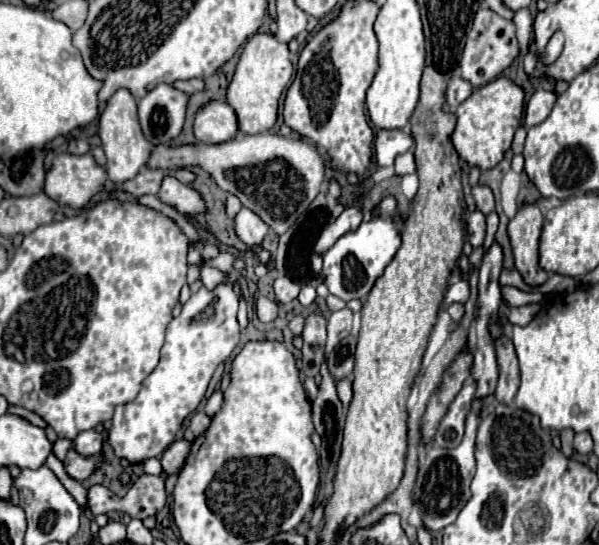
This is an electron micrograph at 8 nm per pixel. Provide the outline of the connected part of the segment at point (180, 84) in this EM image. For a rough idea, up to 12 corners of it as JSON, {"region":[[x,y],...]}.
{"region":[[177,80],[173,88],[193,94],[203,90],[203,80]]}

